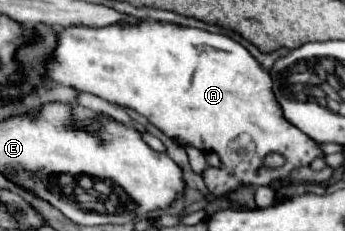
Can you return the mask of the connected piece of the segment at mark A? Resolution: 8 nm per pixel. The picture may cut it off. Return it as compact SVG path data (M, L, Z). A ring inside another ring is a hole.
M137 20L135 24L125 22L105 28L67 26L57 34L57 46L51 60L45 62L43 80L95 94L111 104L133 108L179 146L189 144L203 152L217 152L223 166L207 168L203 172L205 186L213 196L229 194L241 184L267 186L273 180L285 180L293 168L309 166L317 156L323 156L315 140L283 118L267 70L239 42L225 34L213 34L161 20ZM269 152L281 154L285 164L281 168L265 166L265 156Z

